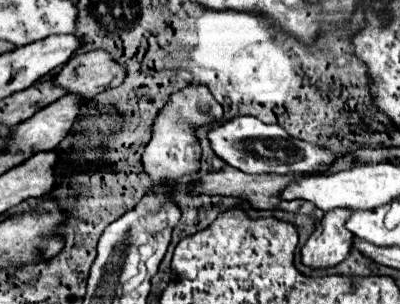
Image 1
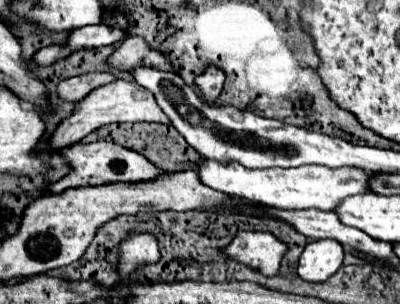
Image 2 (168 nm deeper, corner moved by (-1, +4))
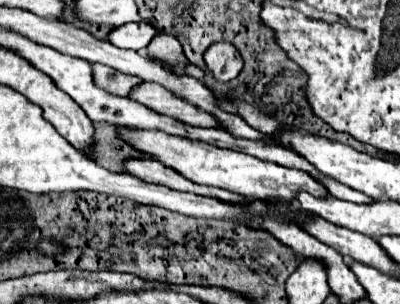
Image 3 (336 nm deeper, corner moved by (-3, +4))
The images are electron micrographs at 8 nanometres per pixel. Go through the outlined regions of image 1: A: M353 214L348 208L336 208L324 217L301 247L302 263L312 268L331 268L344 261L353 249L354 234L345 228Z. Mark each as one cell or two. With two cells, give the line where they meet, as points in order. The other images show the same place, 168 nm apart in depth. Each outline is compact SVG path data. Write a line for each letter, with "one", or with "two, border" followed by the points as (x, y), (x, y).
A: one

